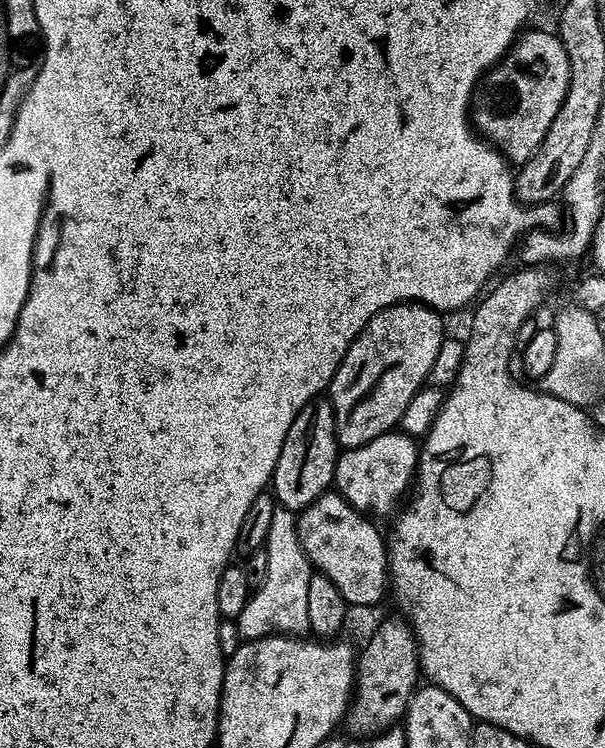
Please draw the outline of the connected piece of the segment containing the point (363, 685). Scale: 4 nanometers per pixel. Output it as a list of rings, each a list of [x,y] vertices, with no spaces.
[[[388,622],[388,628],[384,628],[384,632],[380,631],[380,636],[374,637],[376,644],[365,643],[362,648],[364,653],[361,656],[359,653],[358,675],[354,680],[354,703],[350,708],[350,716],[352,712],[353,720],[360,722],[364,732],[371,728],[383,729],[383,724],[395,725],[403,717],[418,684],[418,645],[409,625],[396,628],[396,624]]]

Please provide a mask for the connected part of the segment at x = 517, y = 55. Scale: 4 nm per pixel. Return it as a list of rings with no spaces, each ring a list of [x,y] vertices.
[[[551,31],[526,32],[513,43],[510,51],[503,57],[504,61],[510,64],[508,68],[514,72],[514,76],[518,74],[520,90],[530,92],[530,98],[526,98],[526,110],[520,122],[520,130],[516,130],[516,134],[506,140],[508,146],[503,153],[516,166],[527,163],[540,147],[541,140],[564,103],[570,79],[568,54],[560,37]]]

